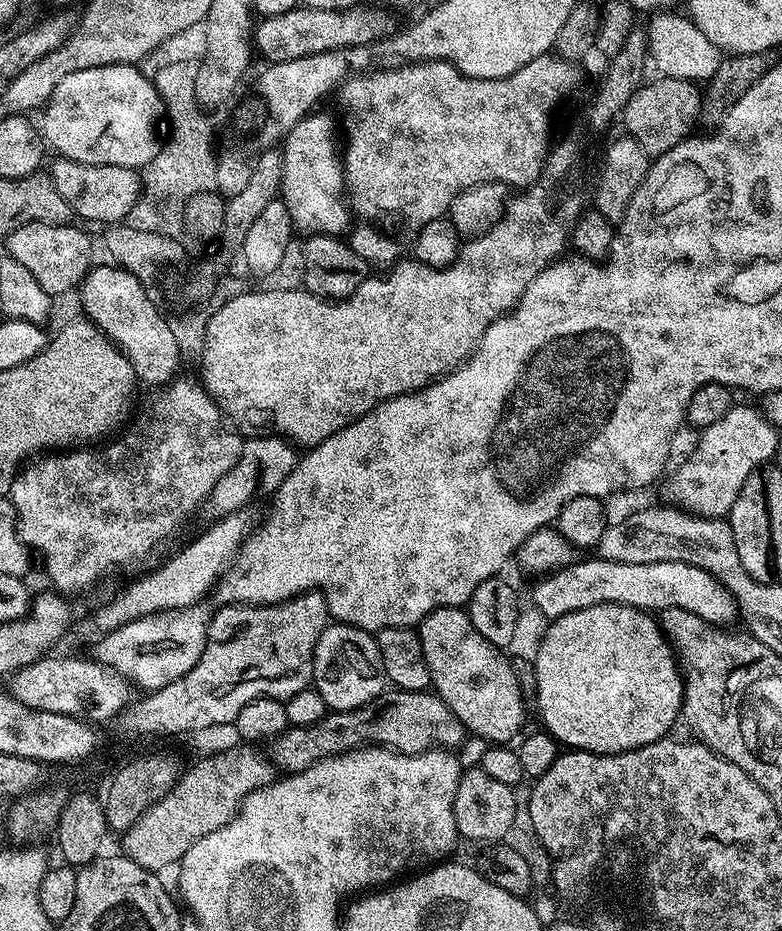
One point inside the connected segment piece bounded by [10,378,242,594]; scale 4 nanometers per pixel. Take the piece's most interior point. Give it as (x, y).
(85, 511)

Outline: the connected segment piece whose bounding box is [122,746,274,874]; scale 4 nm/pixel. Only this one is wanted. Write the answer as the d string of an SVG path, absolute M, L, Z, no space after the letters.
M240 746L244 748L228 748L225 752L216 752L213 756L204 756L200 761L197 762L196 765L193 766L192 769L185 771L183 775L181 775L180 780L173 788L168 790L168 793L162 797L160 801L158 801L154 806L150 806L147 810L144 811L137 819L134 821L130 827L125 829L122 833L122 839L124 839L124 848L122 848L123 855L127 856L129 860L133 860L134 862L138 862L138 866L142 866L146 870L150 870L151 872L155 872L157 874L163 873L163 868L168 868L171 866L179 865L180 859L186 854L186 850L190 850L190 846L194 846L194 842L198 838L202 838L206 834L210 834L214 830L218 830L222 826L226 826L232 821L233 816L236 815L236 810L239 808L241 801L245 799L249 794L254 791L255 788L265 788L267 784L271 784L274 779L274 769L269 763L267 759L264 760L262 757L258 756L256 753L251 752L251 747L248 746Z

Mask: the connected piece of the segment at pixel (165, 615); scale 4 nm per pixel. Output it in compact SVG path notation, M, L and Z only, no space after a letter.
M199 602L188 608L155 612L152 616L130 620L112 632L103 633L96 644L95 659L105 668L113 668L135 687L137 684L144 688L140 690L166 686L190 671L204 652L204 643L208 641L210 612L203 606Z

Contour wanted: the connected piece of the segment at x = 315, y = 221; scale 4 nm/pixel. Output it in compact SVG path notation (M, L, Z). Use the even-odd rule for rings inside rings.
M316 115L305 116L288 131L282 141L282 172L278 196L284 201L297 233L339 237L340 231L350 222L350 212L342 195L345 191L344 173L337 143L335 146L332 138L332 124L326 117Z

